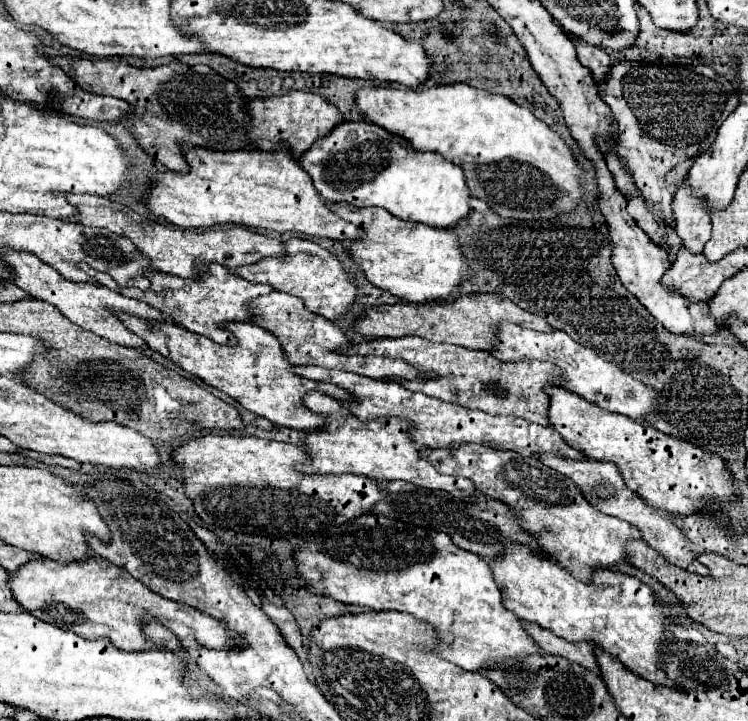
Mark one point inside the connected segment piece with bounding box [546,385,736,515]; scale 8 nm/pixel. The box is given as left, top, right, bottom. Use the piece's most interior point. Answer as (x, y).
(672, 475)

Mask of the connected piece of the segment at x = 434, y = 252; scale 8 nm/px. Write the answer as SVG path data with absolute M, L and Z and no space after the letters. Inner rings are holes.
M382 207L360 209L360 215L364 235L344 243L344 247L374 287L408 303L424 303L432 299L448 299L452 289L472 275L452 229L436 229L422 223L402 221Z

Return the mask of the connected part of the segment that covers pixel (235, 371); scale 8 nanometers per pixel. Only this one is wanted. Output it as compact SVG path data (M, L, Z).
M114 311L114 313L134 335L142 337L152 351L170 359L174 365L182 367L190 375L202 379L206 385L230 395L250 413L260 415L282 427L314 431L324 423L320 415L314 415L302 405L302 397L312 389L326 393L338 401L348 399L348 393L332 383L318 383L318 381L294 375L292 365L286 361L282 353L280 341L272 333L252 325L250 321L232 321L221 325L222 328L230 329L234 333L236 345L220 345L202 335L190 333L174 323L148 323L134 315L126 315L120 311Z

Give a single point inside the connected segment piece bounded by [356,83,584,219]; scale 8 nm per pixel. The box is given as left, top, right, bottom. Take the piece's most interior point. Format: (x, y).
(517, 164)

